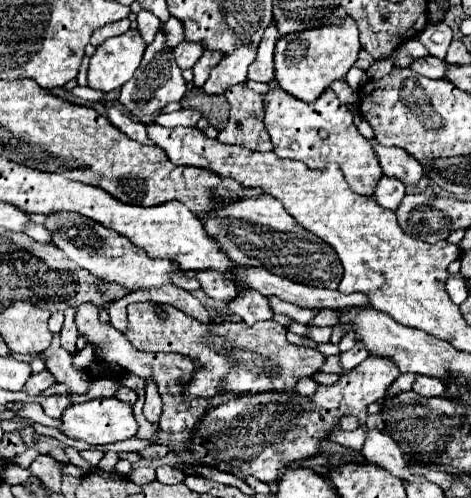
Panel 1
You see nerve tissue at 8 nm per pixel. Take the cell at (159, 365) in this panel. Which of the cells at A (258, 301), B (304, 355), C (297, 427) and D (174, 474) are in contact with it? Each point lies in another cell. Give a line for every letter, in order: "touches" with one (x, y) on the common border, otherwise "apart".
A: apart
B: touches (175, 353)
C: touches (202, 421)
D: apart

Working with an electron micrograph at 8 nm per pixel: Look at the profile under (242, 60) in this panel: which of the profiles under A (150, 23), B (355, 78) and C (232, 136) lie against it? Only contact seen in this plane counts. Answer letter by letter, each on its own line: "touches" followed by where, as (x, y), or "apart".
A: apart
B: apart
C: touches (231, 86)

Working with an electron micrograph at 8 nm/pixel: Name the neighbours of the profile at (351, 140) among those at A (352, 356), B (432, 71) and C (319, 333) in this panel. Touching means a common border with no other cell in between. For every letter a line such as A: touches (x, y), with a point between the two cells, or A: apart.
A: apart
B: apart
C: apart

